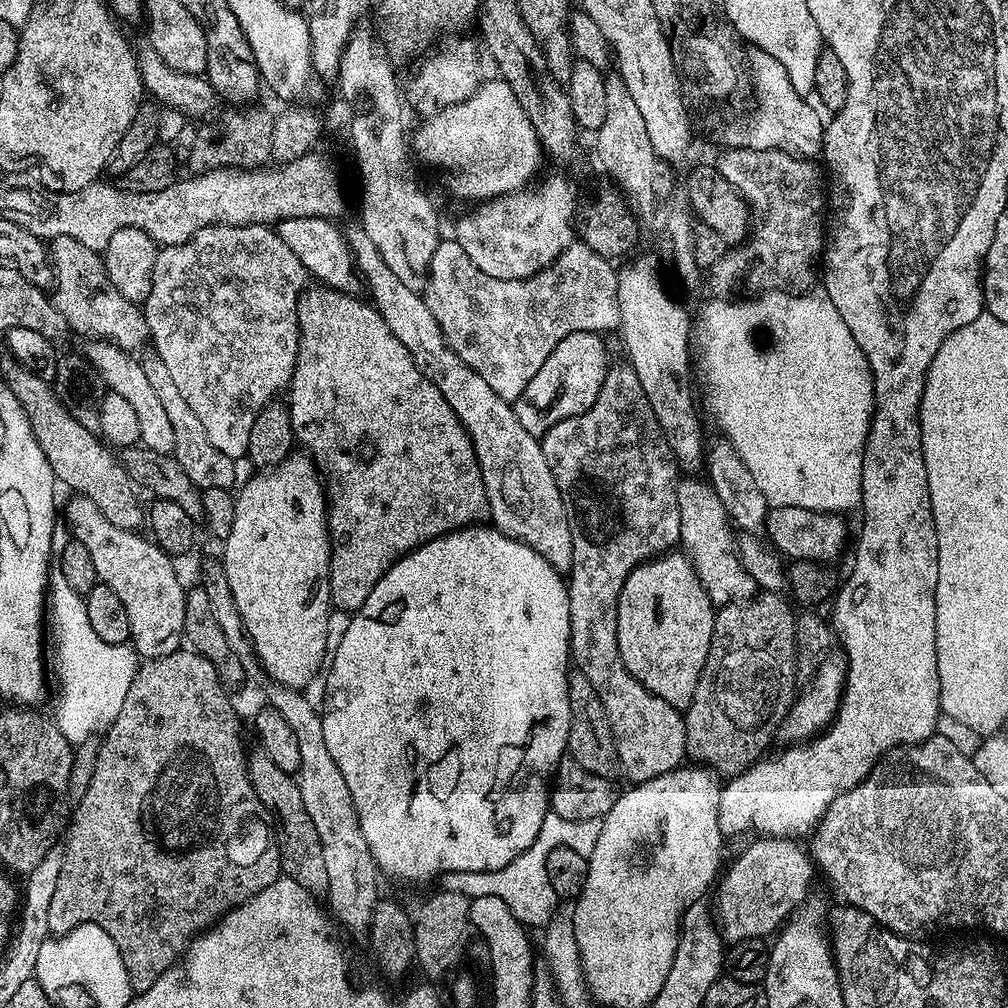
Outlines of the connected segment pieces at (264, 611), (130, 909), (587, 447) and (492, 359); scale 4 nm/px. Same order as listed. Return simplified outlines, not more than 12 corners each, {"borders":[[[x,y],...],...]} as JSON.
{"borders":[[[252,475],[222,541],[260,664],[304,690],[330,652],[326,489]],[[201,652],[144,660],[48,931],[133,993],[282,874]],[[628,362],[540,440],[570,522],[570,660],[621,773],[681,767],[681,709],[618,650],[680,543],[676,460]],[[456,239],[424,301],[448,345],[514,402],[550,350],[619,325],[617,269],[573,242],[503,281]]]}

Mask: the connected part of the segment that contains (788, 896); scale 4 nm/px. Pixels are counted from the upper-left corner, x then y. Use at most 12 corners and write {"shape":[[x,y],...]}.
{"shape":[[756,838],[719,877],[729,945],[771,937],[809,895],[814,861]]}

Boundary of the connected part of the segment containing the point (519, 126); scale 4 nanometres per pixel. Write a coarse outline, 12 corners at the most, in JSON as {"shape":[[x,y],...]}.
{"shape":[[503,78],[411,137],[460,200],[507,196],[540,168]]}

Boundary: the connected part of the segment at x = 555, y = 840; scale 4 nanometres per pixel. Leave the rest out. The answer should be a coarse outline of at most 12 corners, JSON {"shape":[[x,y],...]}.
{"shape":[[549,810],[532,845],[493,872],[447,872],[443,891],[502,898],[542,930],[558,903],[550,850],[594,854],[598,820]]}

